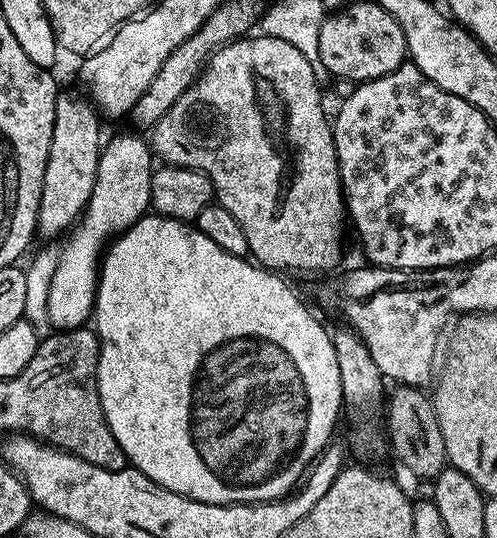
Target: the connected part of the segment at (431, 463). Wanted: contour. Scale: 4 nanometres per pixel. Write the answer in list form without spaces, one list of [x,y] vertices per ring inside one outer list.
[[[398,385],[397,387],[394,387],[394,390],[392,390],[391,393],[389,390],[388,400],[385,402],[385,405],[384,405],[384,411],[386,407],[386,429],[387,429],[387,430],[385,429],[385,432],[388,434],[389,448],[390,448],[390,445],[392,448],[394,448],[394,453],[396,456],[398,456],[399,463],[402,464],[403,467],[406,468],[407,471],[410,472],[412,476],[427,477],[427,479],[433,479],[441,475],[443,469],[447,468],[448,462],[446,459],[446,452],[444,451],[444,435],[440,435],[440,423],[436,419],[436,411],[434,410],[434,402],[433,400],[431,400],[429,396],[427,396],[427,394],[425,397],[425,395],[422,393],[425,393],[425,392],[423,392],[421,388],[415,387],[413,385]]]

